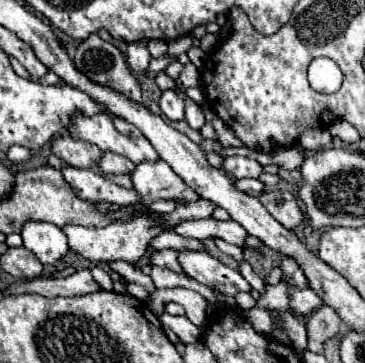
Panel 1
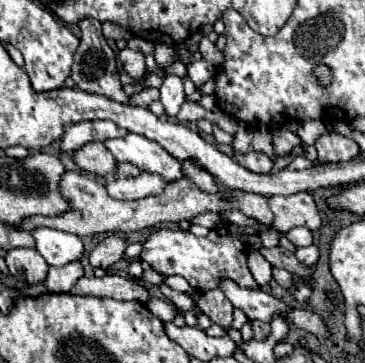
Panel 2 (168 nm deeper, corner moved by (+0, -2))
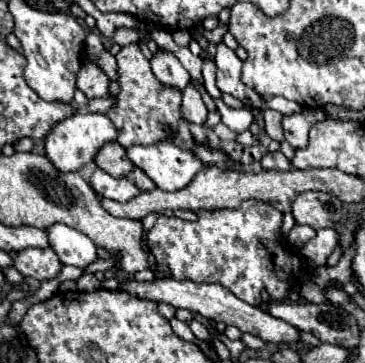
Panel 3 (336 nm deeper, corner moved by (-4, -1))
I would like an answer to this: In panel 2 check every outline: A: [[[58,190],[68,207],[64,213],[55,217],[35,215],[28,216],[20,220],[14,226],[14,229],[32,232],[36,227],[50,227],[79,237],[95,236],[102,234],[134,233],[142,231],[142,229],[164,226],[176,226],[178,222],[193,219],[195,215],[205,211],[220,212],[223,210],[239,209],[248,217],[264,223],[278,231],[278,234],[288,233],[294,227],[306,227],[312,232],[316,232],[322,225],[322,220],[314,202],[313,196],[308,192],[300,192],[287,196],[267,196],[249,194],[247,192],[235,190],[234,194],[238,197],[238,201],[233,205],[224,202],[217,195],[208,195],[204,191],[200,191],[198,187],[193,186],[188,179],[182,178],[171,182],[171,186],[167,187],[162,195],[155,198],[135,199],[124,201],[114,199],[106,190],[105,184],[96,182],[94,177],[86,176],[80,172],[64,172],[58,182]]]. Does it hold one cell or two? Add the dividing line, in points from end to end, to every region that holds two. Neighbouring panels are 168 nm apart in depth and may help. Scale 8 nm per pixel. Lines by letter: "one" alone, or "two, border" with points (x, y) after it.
A: two, border (267, 197), (266, 204), (272, 214), (269, 226)

